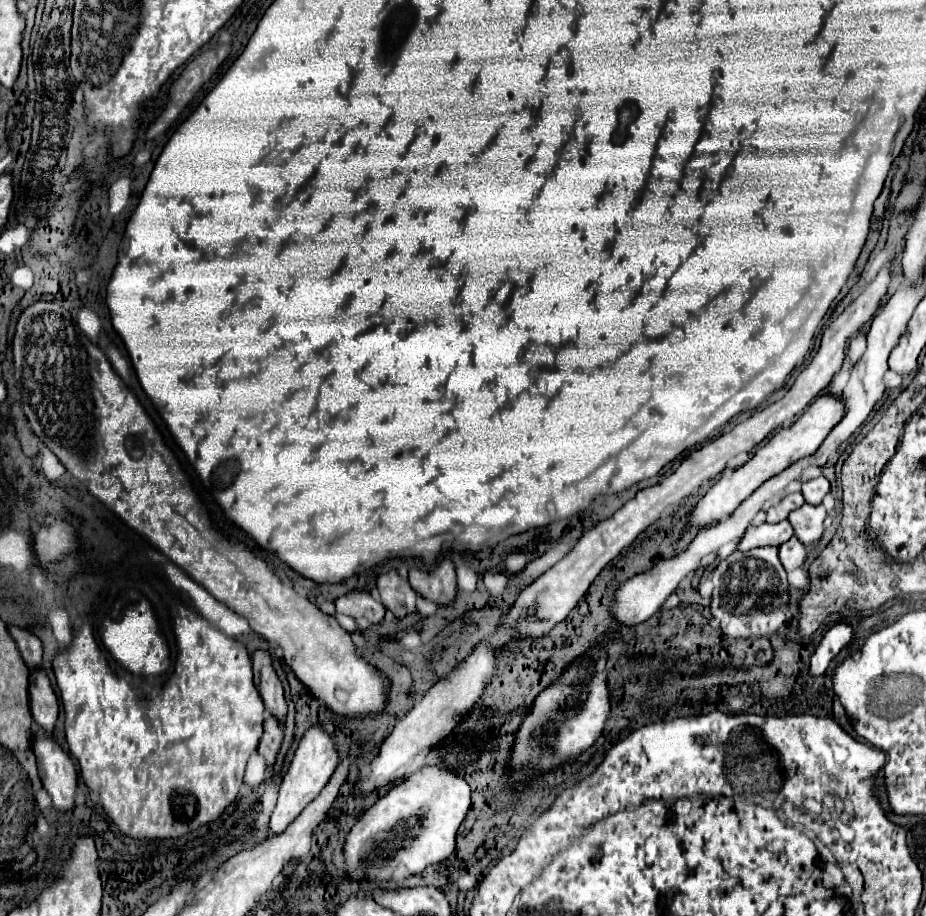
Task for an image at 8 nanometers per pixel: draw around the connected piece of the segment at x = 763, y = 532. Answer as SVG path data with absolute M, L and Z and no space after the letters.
M788 520L778 522L778 524L760 524L760 526L748 526L744 536L738 542L740 552L748 552L752 548L760 546L782 546L786 540L794 536L794 528L790 526Z

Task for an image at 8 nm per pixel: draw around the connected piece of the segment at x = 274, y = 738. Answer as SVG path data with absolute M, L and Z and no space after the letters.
M268 716L266 722L264 722L264 736L262 736L260 744L258 744L258 754L264 756L268 766L274 766L280 744L282 744L282 728L280 728L276 718Z

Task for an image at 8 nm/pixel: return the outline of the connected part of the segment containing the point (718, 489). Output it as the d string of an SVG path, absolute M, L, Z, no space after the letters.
M822 392L792 426L776 432L762 448L758 448L754 452L754 456L744 466L740 466L736 470L724 470L722 478L694 506L686 528L692 528L692 526L706 528L710 524L718 524L720 520L728 518L736 510L736 506L740 506L766 480L770 480L772 476L776 476L778 472L782 472L796 460L812 456L820 448L820 444L824 442L828 432L840 422L840 416L844 416L844 404L840 402L840 398L830 392L826 392L826 394Z

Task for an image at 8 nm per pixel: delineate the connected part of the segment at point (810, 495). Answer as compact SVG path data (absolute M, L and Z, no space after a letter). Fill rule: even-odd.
M818 476L818 478L802 484L802 494L804 494L806 502L814 504L814 506L818 506L828 492L830 492L830 482L824 476Z

